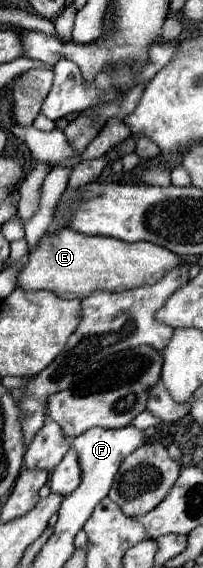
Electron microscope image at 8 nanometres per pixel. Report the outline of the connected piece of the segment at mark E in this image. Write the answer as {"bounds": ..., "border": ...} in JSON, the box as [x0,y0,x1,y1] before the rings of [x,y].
{"bounds":[19,228,185,300],"border":[[[63,228],[57,236],[45,234],[31,252],[27,266],[19,272],[19,288],[51,290],[59,298],[83,300],[97,290],[123,292],[145,284],[155,284],[169,270],[185,264],[185,260],[153,242],[123,242],[109,236],[89,236],[71,228]]]}

